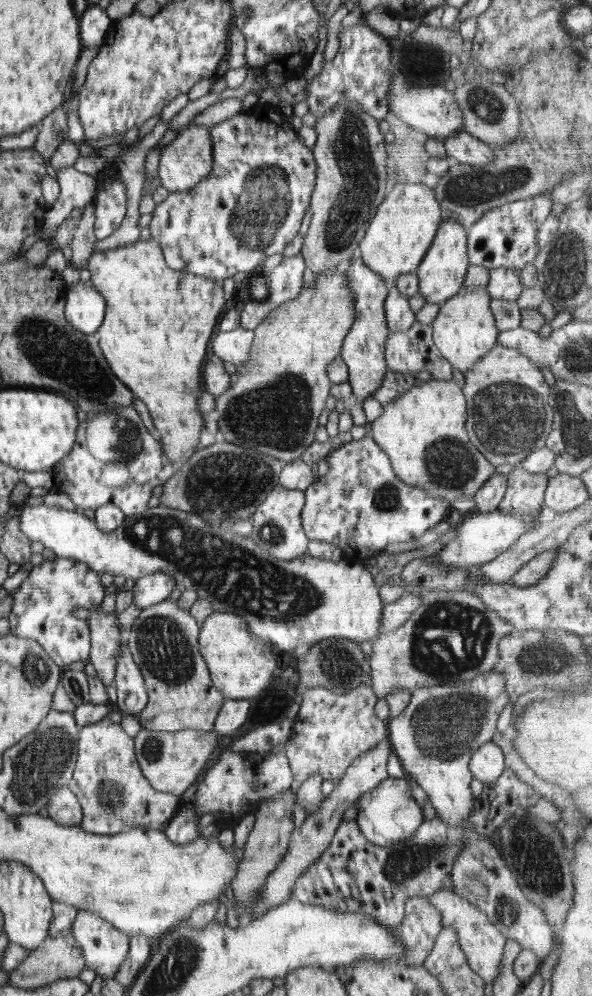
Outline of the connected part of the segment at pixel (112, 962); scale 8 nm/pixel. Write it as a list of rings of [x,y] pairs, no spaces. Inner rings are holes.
[[[78,911],[70,936],[82,946],[85,968],[92,968],[104,979],[114,979],[118,966],[128,956],[131,938],[126,933],[94,912]]]

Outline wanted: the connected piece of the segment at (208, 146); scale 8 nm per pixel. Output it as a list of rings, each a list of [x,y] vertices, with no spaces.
[[[190,126],[176,134],[176,138],[162,148],[159,155],[158,177],[162,187],[169,193],[182,192],[192,189],[199,184],[212,169],[212,142],[209,127]]]

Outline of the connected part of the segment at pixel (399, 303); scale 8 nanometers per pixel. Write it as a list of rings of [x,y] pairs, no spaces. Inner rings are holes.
[[[390,284],[384,302],[384,312],[390,331],[406,332],[415,320],[415,314],[408,305],[409,297],[401,294],[394,284]]]

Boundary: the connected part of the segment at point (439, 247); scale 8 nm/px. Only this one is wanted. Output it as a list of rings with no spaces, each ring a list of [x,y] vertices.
[[[442,220],[430,249],[426,252],[416,271],[419,280],[419,292],[426,298],[427,305],[446,302],[462,289],[466,272],[470,266],[467,244],[468,234],[462,224],[458,224],[456,220]]]

